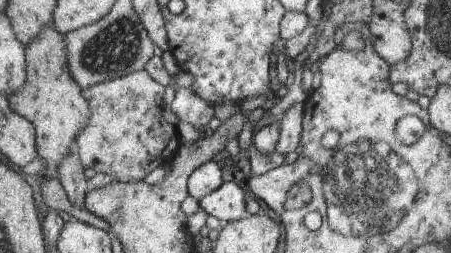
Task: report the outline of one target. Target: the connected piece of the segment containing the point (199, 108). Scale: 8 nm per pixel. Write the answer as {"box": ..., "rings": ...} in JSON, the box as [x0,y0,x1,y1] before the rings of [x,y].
{"box":[171,87,214,130],"rings":[[[193,87],[176,88],[171,108],[182,123],[188,123],[200,130],[208,126],[208,122],[214,118],[213,105],[200,98]]]}

